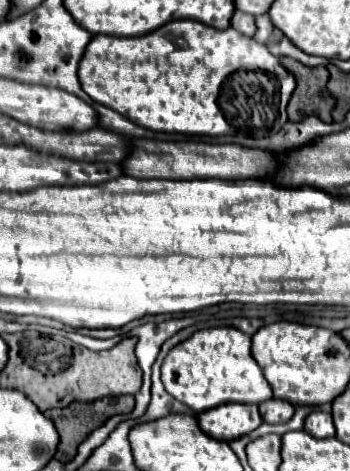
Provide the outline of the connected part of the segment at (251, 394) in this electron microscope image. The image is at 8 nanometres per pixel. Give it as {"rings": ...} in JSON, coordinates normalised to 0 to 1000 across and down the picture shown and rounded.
{"rings":[[[674,696],[571,701],[497,735],[469,760],[463,811],[503,849],[543,862],[560,879],[657,854],[743,858],[777,845],[777,824],[714,752],[714,713]]]}

